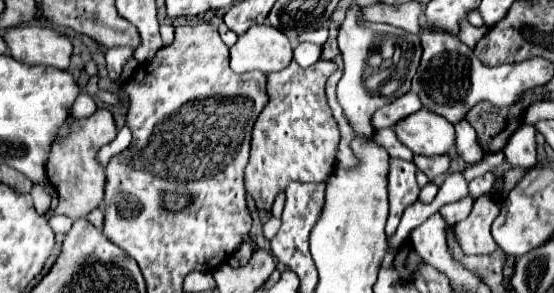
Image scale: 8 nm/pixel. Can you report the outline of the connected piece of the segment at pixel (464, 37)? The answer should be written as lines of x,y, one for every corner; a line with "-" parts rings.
462,20
458,36
460,36
460,40
462,40
464,44
468,44
468,48
474,48
476,42
478,42
486,32
488,32
488,28
474,28
468,20

